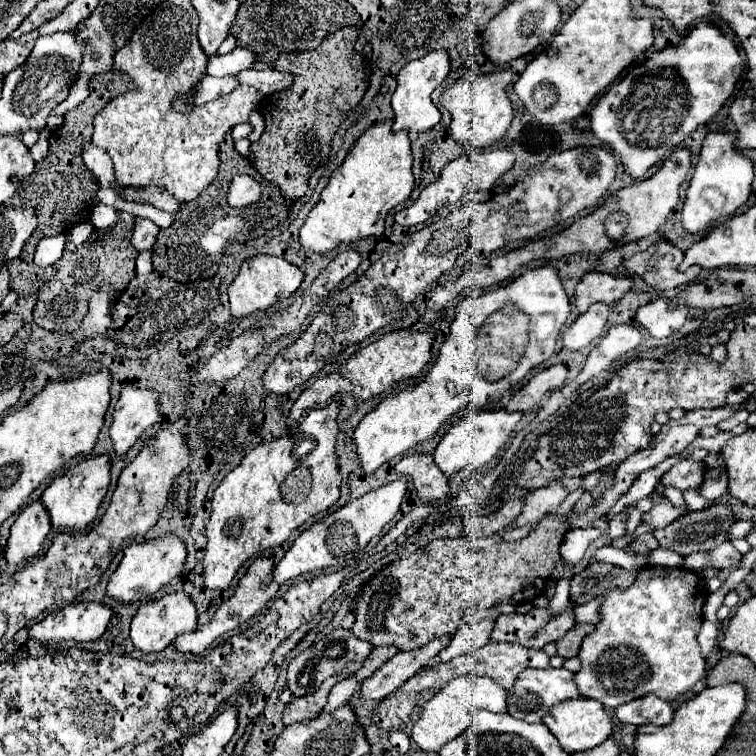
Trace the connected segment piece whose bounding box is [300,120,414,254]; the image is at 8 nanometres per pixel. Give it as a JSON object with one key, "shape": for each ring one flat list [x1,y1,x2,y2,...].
{"shape":[[392,120,372,124,348,150,328,186,322,190,318,204,306,216,300,228,300,244,314,252,330,252,338,244,352,244,360,238,382,236,388,212,408,200,414,188,412,152,406,130,392,132]]}

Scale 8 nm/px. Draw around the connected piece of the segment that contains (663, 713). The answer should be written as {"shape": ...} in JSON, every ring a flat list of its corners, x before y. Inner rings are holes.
{"shape":[[646,694,644,698,636,698,632,702,626,702,624,706,618,706,614,710,616,718,622,724,634,724,634,726,642,726,642,724,656,724,656,726,664,726,672,722,672,706,652,694]]}

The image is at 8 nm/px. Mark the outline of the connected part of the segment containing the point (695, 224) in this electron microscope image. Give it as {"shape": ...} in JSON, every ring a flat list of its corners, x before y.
{"shape":[[710,132,702,142,700,160,694,168,686,202,682,208,682,226,686,232,702,232,722,216,732,216,748,202,754,180,754,164,748,156,736,150,734,134]]}

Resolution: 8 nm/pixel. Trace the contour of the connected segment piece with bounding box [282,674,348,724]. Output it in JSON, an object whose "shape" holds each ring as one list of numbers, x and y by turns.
{"shape":[[340,674,336,678,328,678,328,682,324,682,324,686,320,686,320,690,316,690,316,694,308,694,302,698,294,698,282,712,282,720,284,724,294,724,294,722,304,722,308,718,316,718,322,708,328,702,328,694,332,690,332,686,342,680,348,678,348,674]]}

